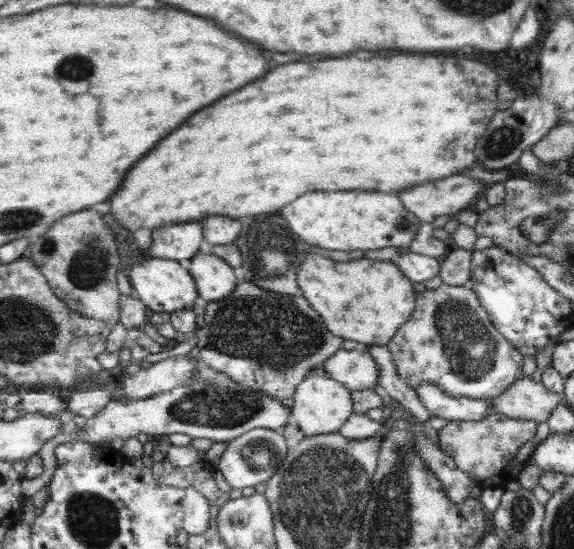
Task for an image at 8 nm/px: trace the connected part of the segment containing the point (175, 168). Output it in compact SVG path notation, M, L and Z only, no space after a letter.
M395 55L395 57L377 57L371 61L349 57L349 59L327 59L327 61L313 61L313 63L291 63L281 65L265 79L259 79L251 83L249 87L243 87L241 91L235 91L233 95L213 103L213 107L205 107L205 111L199 111L189 119L189 123L183 123L173 135L167 135L163 143L159 143L157 149L153 149L133 171L127 175L123 189L117 193L117 197L111 199L113 207L111 213L131 231L137 227L161 227L181 221L191 221L207 215L231 215L231 217L243 217L263 214L263 211L277 211L289 203L293 203L297 197L311 193L311 191L381 191L385 193L398 193L411 189L421 183L445 179L451 174L458 174L463 169L468 170L476 161L476 142L488 129L488 123L492 121L492 115L500 108L497 101L497 85L499 76L493 69L483 63L479 63L473 56L457 57L425 57L425 55Z

